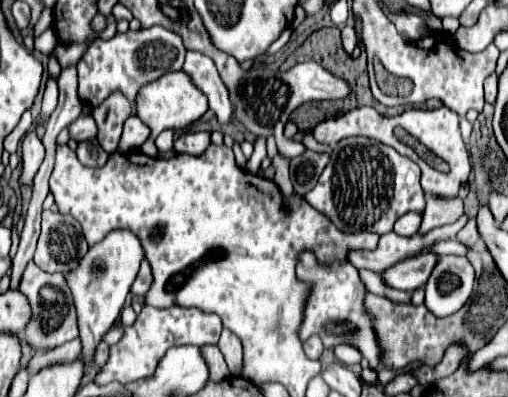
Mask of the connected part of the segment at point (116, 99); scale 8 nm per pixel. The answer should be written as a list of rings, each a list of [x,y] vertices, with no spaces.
[[[120,92],[110,94],[98,108],[94,108],[92,116],[98,124],[98,142],[108,154],[116,152],[122,134],[122,124],[128,114],[132,114],[132,104]]]

